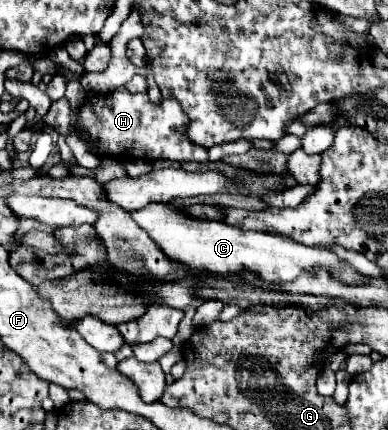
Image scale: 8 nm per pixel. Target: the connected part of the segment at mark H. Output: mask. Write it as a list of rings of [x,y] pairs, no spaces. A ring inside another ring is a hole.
[[[117,88],[109,94],[89,94],[87,102],[79,106],[79,110],[69,112],[69,100],[61,98],[51,104],[49,112],[43,118],[45,126],[51,126],[59,136],[67,138],[69,132],[75,132],[79,138],[83,138],[87,144],[91,144],[99,154],[111,156],[113,152],[119,158],[135,160],[155,160],[155,158],[167,158],[167,160],[179,160],[179,162],[209,162],[207,148],[195,146],[187,136],[189,118],[169,104],[167,100],[161,100],[159,104],[151,102],[147,94],[131,94],[127,88]]]

